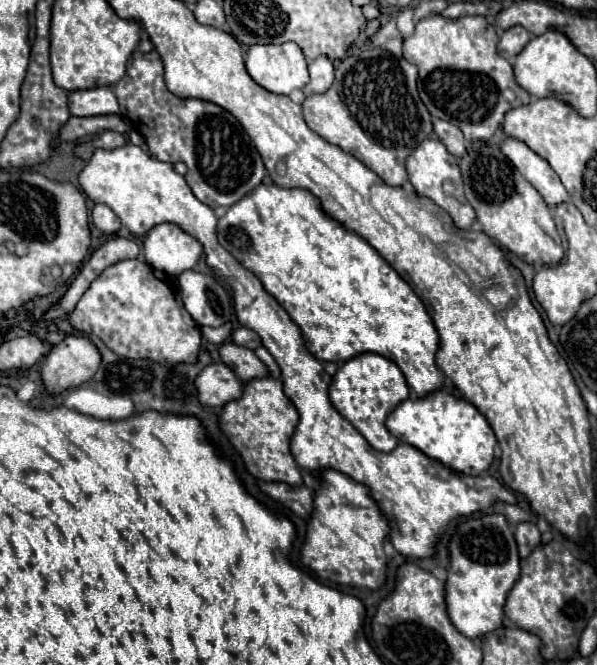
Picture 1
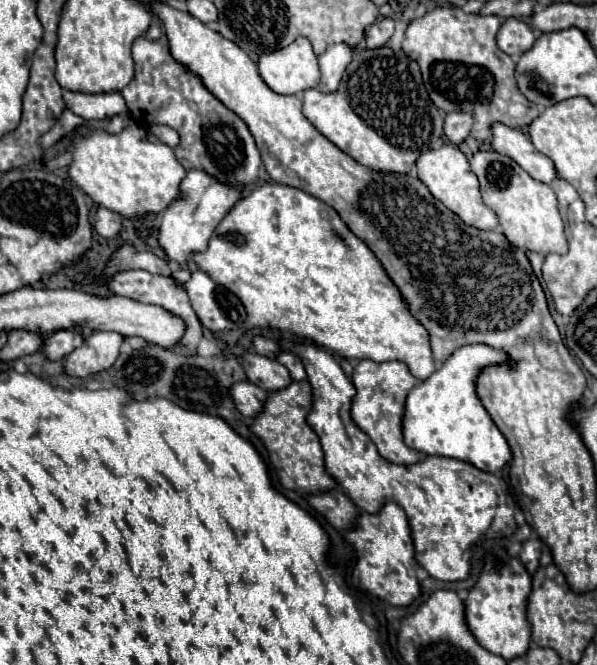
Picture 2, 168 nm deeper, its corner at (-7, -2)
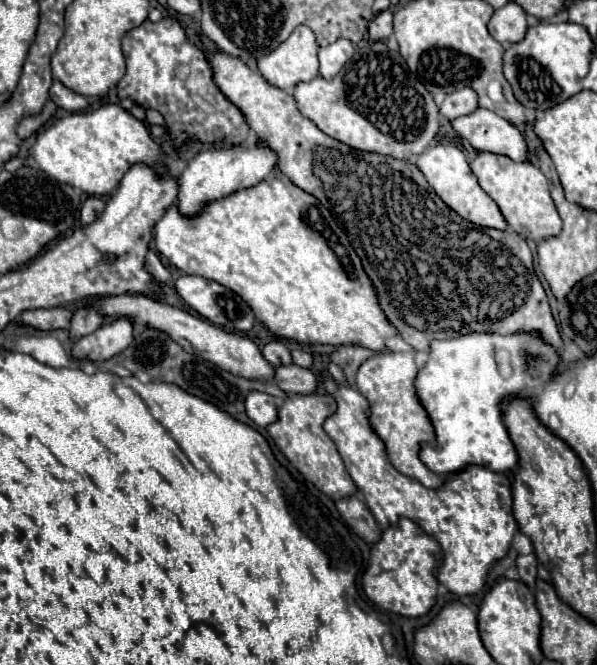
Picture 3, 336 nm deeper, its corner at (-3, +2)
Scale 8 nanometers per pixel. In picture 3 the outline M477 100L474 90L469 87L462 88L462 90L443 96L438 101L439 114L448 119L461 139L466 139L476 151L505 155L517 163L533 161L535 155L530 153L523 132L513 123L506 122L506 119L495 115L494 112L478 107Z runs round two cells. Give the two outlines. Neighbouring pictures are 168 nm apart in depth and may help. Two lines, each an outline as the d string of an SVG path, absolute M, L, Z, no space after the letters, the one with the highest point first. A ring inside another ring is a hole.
M469 87L462 88L462 90L443 96L438 101L439 114L449 122L458 119L458 117L471 115L478 107L477 100L478 97L474 90Z
M477 107L471 115L458 117L458 119L451 121L451 125L461 136L461 139L466 139L476 151L505 155L517 163L531 162L535 157L530 153L523 132L513 123L506 122L506 119L487 109Z

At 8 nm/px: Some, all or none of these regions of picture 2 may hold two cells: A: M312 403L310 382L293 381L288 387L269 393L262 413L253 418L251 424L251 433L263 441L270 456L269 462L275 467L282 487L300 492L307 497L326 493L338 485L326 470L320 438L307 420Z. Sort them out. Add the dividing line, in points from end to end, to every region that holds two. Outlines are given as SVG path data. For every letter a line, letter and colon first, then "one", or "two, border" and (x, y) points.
A: one

